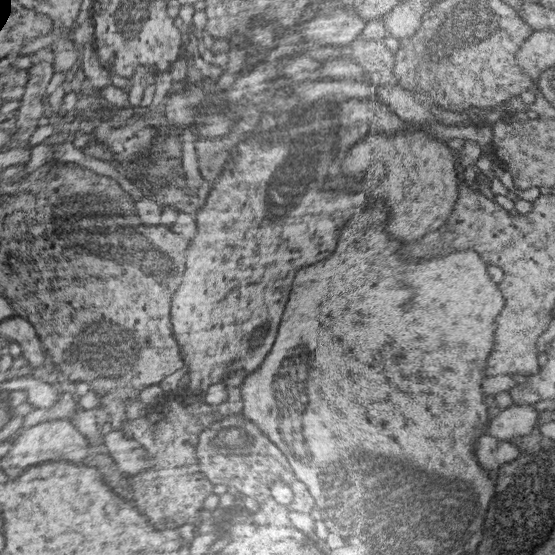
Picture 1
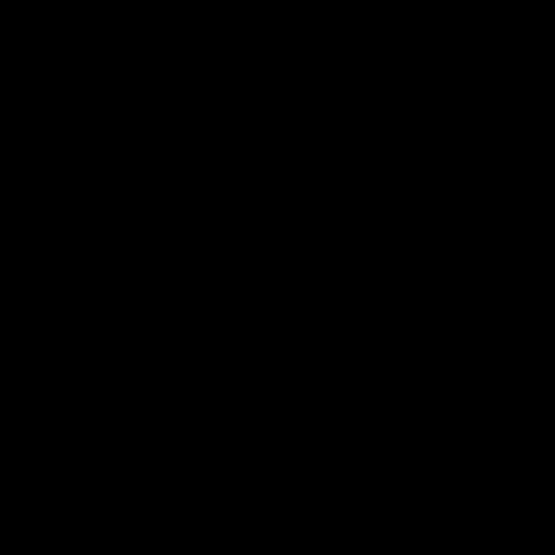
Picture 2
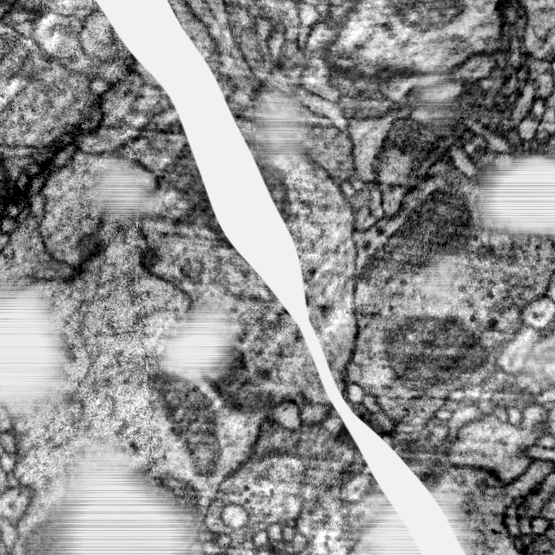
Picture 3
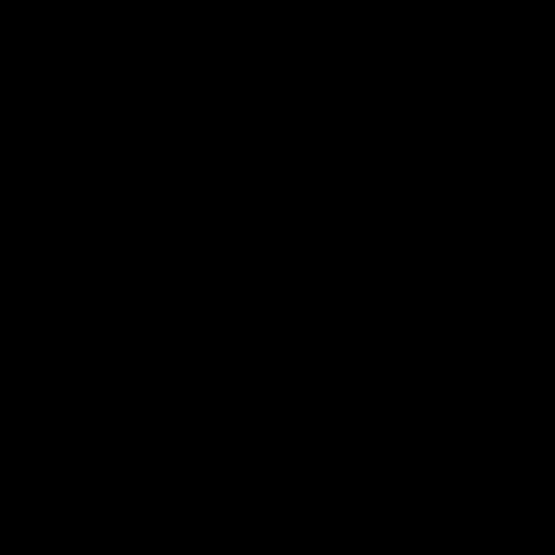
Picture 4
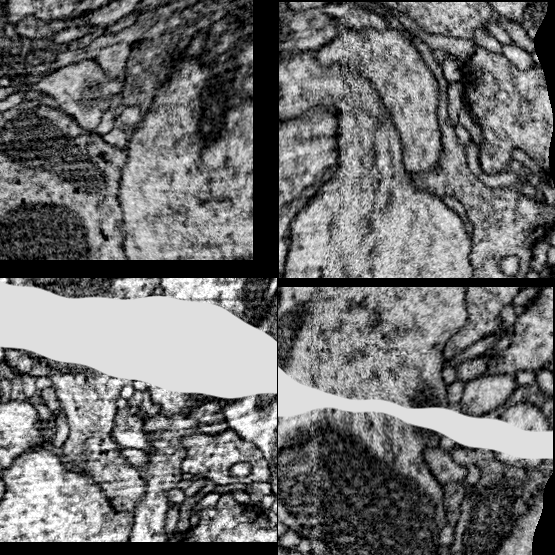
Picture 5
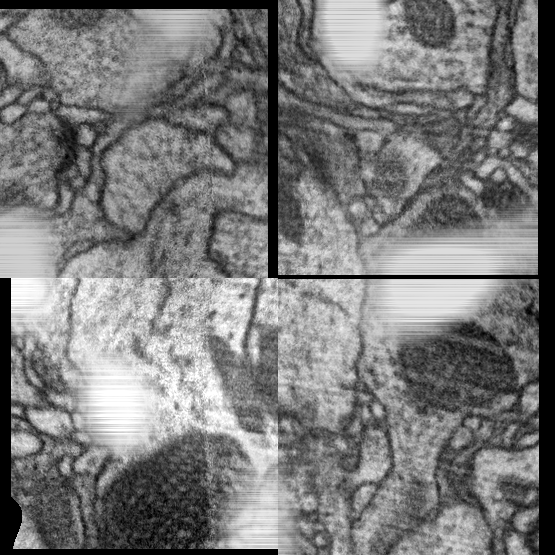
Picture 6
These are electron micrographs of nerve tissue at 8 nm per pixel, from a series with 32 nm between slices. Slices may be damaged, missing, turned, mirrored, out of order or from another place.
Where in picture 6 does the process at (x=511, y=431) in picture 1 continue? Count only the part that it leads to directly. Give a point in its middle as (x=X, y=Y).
(x=52, y=421)

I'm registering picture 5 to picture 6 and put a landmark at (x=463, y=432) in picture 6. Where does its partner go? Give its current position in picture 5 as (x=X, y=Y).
(x=49, y=392)

